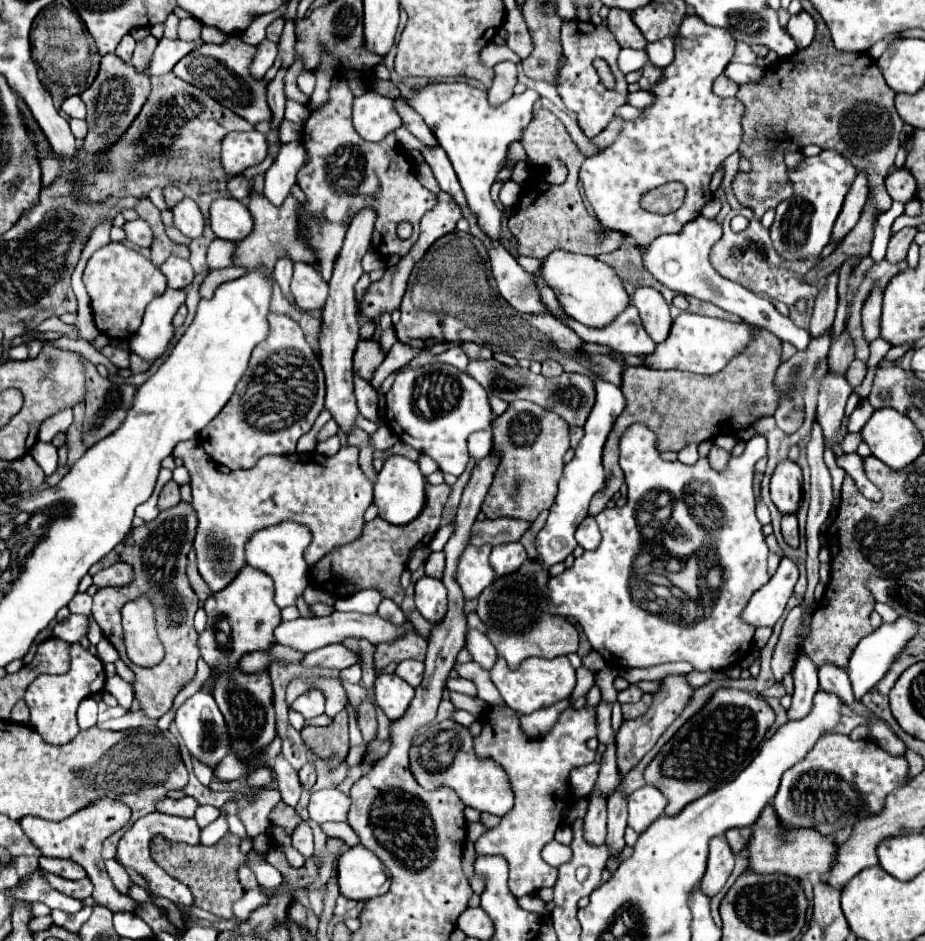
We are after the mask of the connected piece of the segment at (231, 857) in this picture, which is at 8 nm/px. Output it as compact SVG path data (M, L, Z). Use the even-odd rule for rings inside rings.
M225 833L215 845L203 847L203 845L185 845L177 843L167 847L163 837L155 839L153 845L155 861L169 873L173 879L183 881L189 889L193 889L195 905L221 917L221 919L231 919L233 917L233 903L243 895L243 887L237 877L237 869L247 866L247 853L242 853L239 849L239 837L233 833Z

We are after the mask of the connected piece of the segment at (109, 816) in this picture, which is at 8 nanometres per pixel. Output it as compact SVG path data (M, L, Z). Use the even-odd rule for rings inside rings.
M105 797L105 799L97 799L93 801L89 807L83 807L79 813L73 813L71 817L55 823L55 821L45 821L45 819L39 819L39 817L23 817L19 823L21 823L21 829L25 831L25 835L33 841L33 845L37 849L41 849L41 853L45 857L63 857L63 859L71 859L71 861L77 861L85 871L87 871L87 877L93 881L95 885L95 891L93 891L93 899L97 905L103 905L107 909L111 909L113 913L115 911L135 911L135 905L137 901L133 901L131 897L125 897L121 895L107 871L105 871L105 863L103 863L103 857L101 857L101 845L103 841L113 835L117 829L125 827L127 821L131 817L131 809L117 801L117 799L111 799L111 797Z

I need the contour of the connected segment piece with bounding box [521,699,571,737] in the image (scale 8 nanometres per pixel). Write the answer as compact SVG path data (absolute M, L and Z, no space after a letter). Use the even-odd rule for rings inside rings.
M563 699L561 703L553 703L553 707L543 707L541 711L535 711L533 715L521 715L521 727L525 729L525 733L531 737L539 737L541 733L549 731L553 727L553 723L557 721L559 713L563 709L567 709L571 703L571 699Z

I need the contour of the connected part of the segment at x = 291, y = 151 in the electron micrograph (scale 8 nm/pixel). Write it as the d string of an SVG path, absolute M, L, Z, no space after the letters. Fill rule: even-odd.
M300 141L281 144L277 161L265 173L265 197L273 205L279 207L287 199L291 187L295 185L297 171L305 165L305 159L307 151Z

